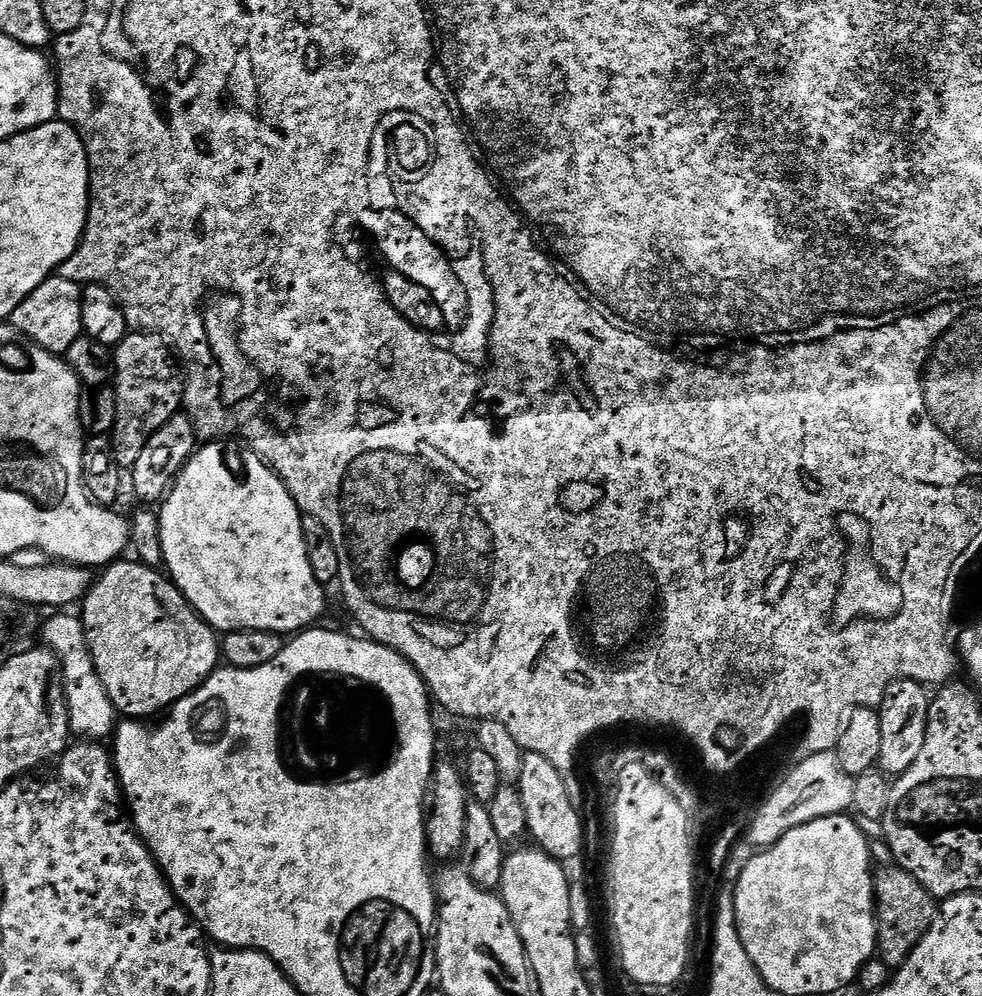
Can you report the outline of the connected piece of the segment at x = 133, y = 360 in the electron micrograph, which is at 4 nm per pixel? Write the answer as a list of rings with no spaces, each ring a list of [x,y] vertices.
[[[129,331],[128,337],[114,349],[114,387],[116,390],[117,414],[116,425],[110,433],[112,438],[112,454],[116,457],[117,464],[121,469],[131,470],[138,462],[142,450],[146,450],[146,442],[170,418],[181,411],[184,402],[184,380],[176,373],[172,365],[173,353],[164,349],[165,337],[155,332]]]

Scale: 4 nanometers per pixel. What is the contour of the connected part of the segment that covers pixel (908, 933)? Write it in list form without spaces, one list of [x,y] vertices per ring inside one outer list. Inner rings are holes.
[[[891,866],[875,873],[876,886],[876,946],[878,959],[891,970],[899,969],[906,958],[922,942],[922,938],[930,930],[938,911],[937,897],[931,896],[905,868]]]

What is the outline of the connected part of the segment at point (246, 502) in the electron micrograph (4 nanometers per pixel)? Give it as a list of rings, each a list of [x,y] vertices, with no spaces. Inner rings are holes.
[[[224,438],[197,447],[196,451],[192,453],[192,457],[184,463],[184,469],[176,477],[176,483],[172,485],[167,496],[159,505],[158,515],[160,517],[162,554],[164,555],[163,567],[176,589],[188,599],[193,610],[208,625],[216,629],[217,633],[223,634],[234,630],[270,630],[281,634],[295,634],[313,627],[319,621],[316,619],[323,614],[328,600],[324,597],[325,585],[320,584],[318,578],[314,578],[314,570],[310,570],[310,558],[306,554],[306,538],[304,537],[304,516],[300,507],[294,502],[290,490],[286,490],[286,486],[280,481],[279,476],[260,459],[256,452],[245,450],[239,443],[229,442]]]

